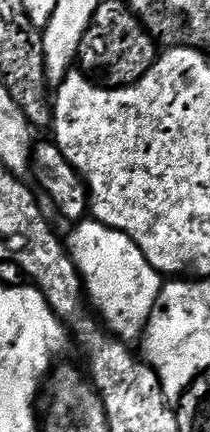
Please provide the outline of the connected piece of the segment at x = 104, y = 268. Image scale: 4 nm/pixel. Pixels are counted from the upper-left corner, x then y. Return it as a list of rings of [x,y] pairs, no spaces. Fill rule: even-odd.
[[[93,218],[83,219],[73,228],[74,233],[68,239],[68,251],[74,259],[74,267],[82,275],[84,292],[93,311],[117,339],[137,341],[146,330],[152,306],[156,306],[156,298],[164,283],[162,273],[150,265],[140,246],[136,246],[128,234],[112,230]]]

